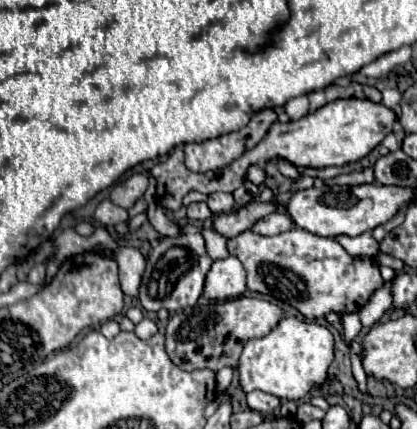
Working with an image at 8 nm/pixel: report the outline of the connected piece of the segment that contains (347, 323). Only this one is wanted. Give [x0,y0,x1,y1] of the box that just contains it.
[343,313,363,345]

